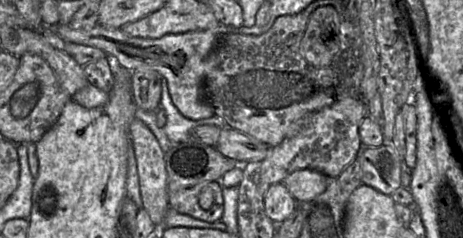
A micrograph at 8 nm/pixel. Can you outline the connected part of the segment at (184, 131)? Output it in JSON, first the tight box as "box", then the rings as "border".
{"box":[160,78,227,143],"border":[[[162,78],[162,94],[160,105],[166,112],[167,121],[164,130],[171,141],[183,143],[191,140],[191,131],[199,125],[213,125],[218,127],[227,127],[224,119],[216,114],[210,118],[192,120],[183,116],[174,105],[171,98],[167,81]]]}

